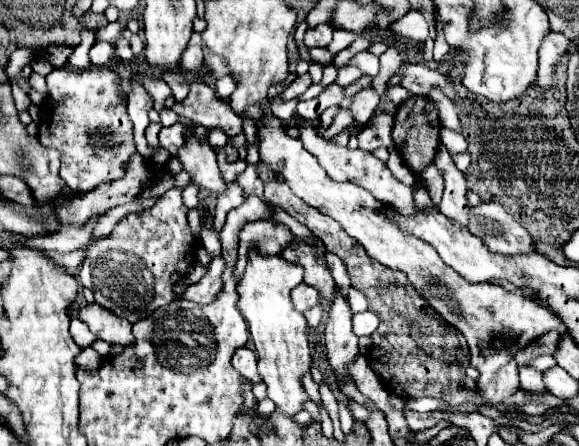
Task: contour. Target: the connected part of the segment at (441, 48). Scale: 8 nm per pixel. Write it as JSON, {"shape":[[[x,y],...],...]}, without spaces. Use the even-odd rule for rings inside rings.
{"shape":[[[436,17],[436,37],[434,37],[433,59],[436,63],[440,63],[450,51],[449,45],[445,41],[444,31],[442,31],[442,23]]]}

